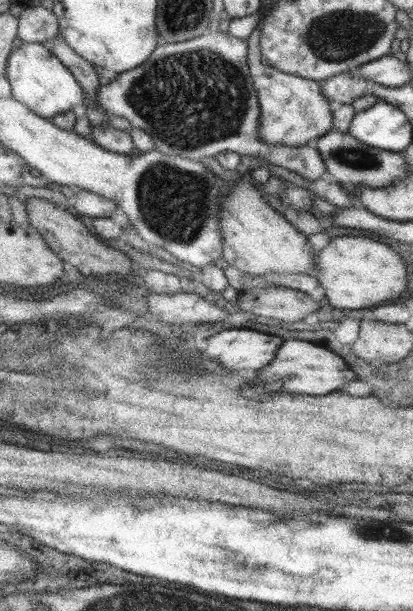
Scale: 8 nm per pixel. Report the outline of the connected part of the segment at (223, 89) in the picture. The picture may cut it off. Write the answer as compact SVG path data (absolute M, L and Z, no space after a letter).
M216 29L186 41L158 44L140 65L119 73L106 85L100 84L95 91L95 103L105 113L124 117L131 127L148 133L153 137L155 149L164 155L201 161L220 151L232 151L239 156L258 156L298 173L309 182L327 177L326 166L315 147L309 144L300 147L266 145L257 136L259 107L247 64L247 41L227 31Z

